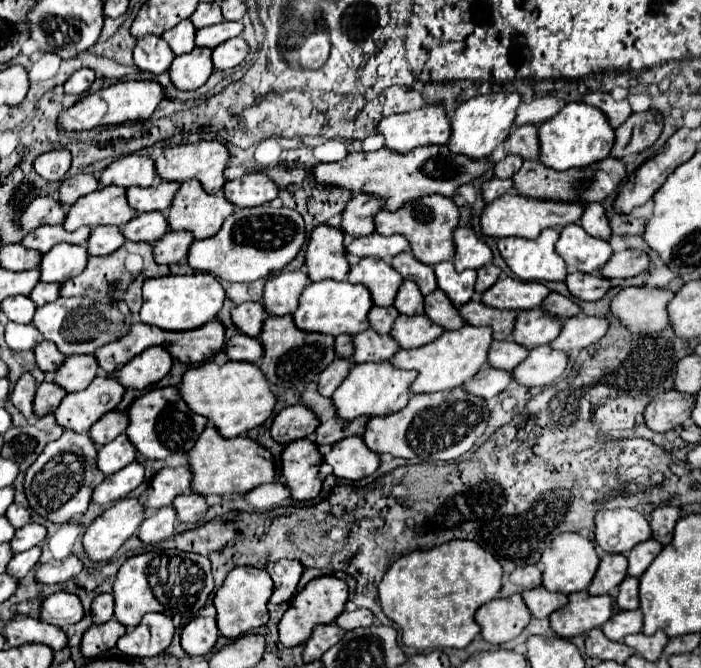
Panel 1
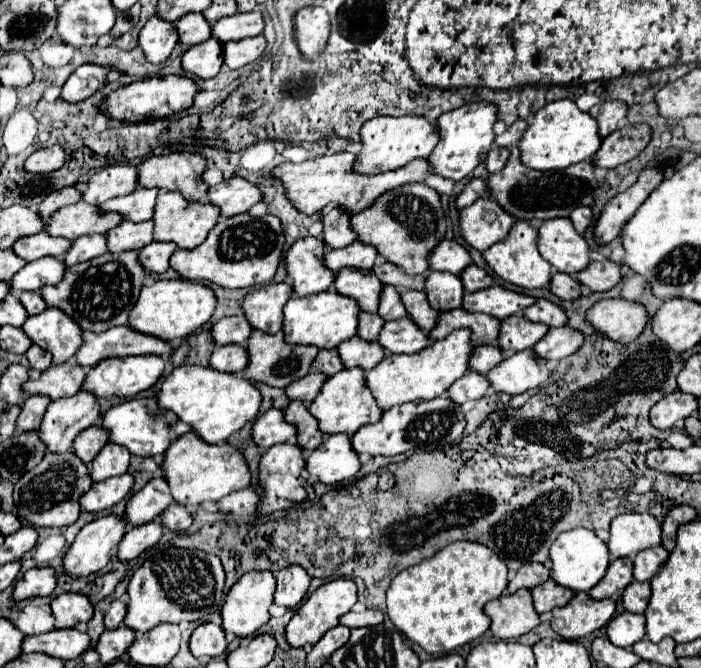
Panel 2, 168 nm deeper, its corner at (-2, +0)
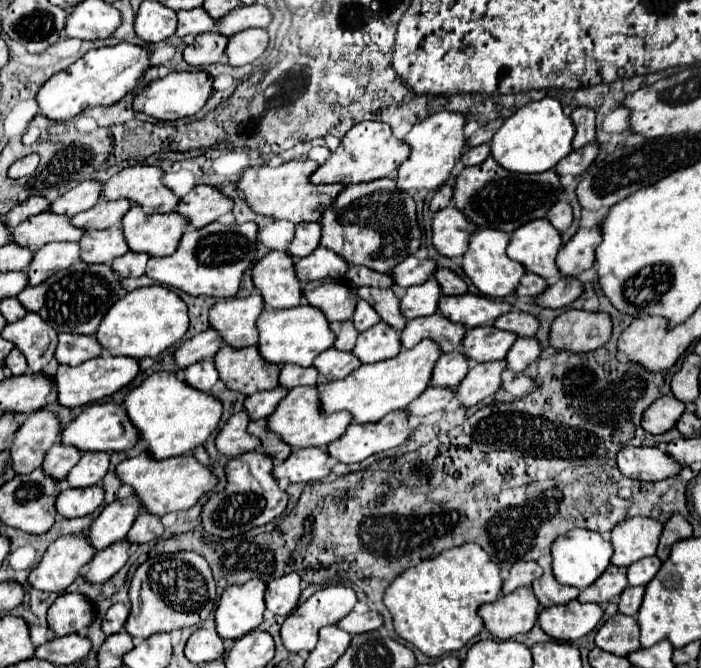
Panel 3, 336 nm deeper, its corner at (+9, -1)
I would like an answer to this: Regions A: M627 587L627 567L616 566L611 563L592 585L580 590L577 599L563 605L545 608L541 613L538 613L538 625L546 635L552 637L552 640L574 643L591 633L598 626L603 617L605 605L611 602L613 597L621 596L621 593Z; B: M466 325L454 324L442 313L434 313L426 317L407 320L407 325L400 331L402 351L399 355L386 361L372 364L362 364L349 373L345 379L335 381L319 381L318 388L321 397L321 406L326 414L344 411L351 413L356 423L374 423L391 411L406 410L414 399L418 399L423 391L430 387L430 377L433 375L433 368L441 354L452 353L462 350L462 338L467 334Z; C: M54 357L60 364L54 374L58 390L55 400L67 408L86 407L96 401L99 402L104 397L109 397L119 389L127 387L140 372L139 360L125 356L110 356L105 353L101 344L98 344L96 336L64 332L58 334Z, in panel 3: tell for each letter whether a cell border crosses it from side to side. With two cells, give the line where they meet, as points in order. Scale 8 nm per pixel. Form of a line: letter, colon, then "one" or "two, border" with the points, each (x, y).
A: two, border (577, 599), (581, 602), (596, 602), (603, 607)
B: two, border (402, 349), (414, 346), (422, 339), (428, 337), (437, 344), (442, 353)
C: two, border (104, 353), (73, 366), (60, 364)

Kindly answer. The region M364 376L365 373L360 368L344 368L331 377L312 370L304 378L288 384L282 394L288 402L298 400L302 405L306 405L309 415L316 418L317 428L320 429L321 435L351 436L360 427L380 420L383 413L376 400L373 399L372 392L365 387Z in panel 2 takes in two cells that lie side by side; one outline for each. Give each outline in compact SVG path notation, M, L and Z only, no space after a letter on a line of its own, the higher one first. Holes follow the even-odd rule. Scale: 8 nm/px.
M344 368L321 384L316 398L308 405L309 415L314 416L321 435L354 435L360 427L380 420L383 411L378 407L372 392L365 387L365 373L360 368Z
M311 371L304 378L300 380L295 380L288 387L283 389L283 395L287 401L298 400L302 405L308 405L316 398L317 393L319 393L321 384L327 380L328 376L321 375L320 372Z

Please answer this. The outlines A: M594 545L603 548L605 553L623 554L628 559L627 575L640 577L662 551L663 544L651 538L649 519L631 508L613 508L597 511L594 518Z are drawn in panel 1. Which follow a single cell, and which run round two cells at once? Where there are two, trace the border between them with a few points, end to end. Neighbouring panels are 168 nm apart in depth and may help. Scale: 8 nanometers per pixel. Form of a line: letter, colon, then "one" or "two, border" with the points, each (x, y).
A: two, border (650, 537), (636, 543), (625, 555)

